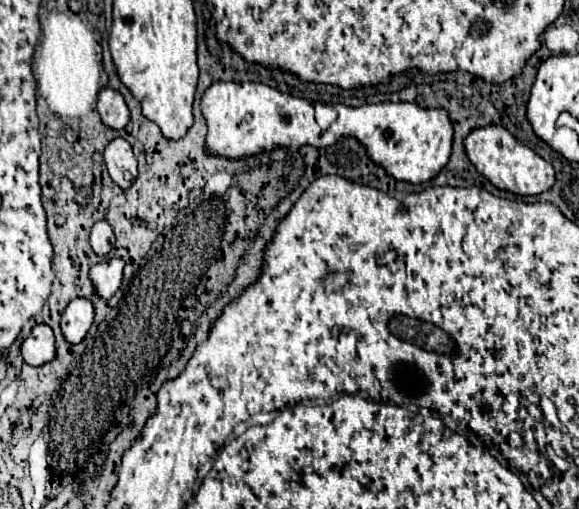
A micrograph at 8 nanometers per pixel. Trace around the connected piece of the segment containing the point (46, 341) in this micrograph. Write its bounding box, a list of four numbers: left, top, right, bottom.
[22,324,56,366]

